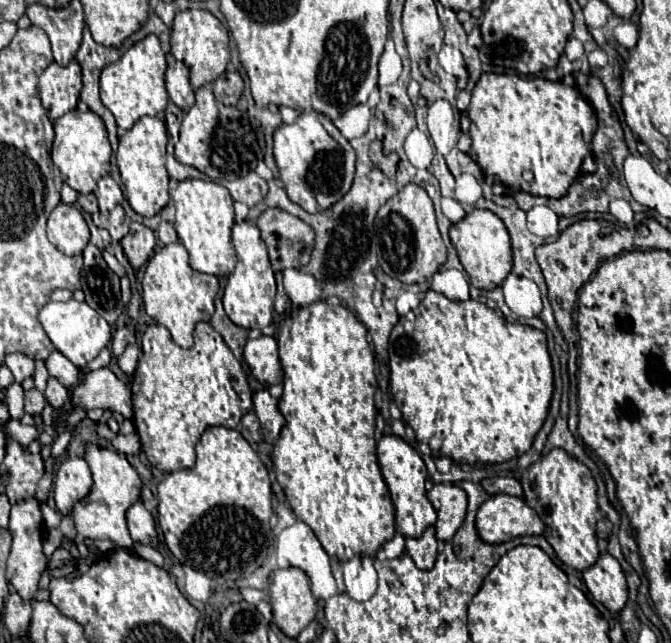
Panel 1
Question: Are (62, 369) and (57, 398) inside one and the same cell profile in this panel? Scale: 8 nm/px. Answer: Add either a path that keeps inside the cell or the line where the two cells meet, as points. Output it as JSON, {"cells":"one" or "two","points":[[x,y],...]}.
{"cells":"two","points":[[49,377],[58,378],[58,380],[60,380],[60,382],[62,382],[62,384],[64,384],[64,386],[66,386],[66,388],[69,389]]}

